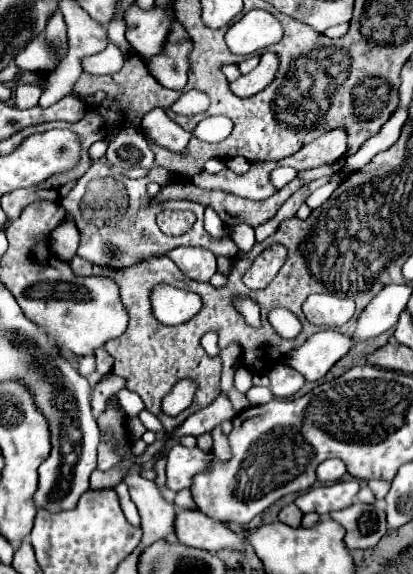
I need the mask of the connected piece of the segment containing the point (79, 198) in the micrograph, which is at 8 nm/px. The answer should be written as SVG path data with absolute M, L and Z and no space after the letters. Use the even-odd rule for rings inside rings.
M96 161L88 169L88 173L76 183L76 187L62 201L68 217L72 217L72 221L76 223L76 227L80 231L80 237L82 237L80 247L78 247L80 257L84 257L86 261L92 261L96 265L104 265L104 267L130 267L134 263L162 255L180 245L200 245L200 247L210 249L214 255L224 255L230 259L238 253L238 247L228 237L214 239L206 233L204 223L202 223L202 217L204 217L202 205L192 203L192 201L150 203L150 197L146 193L146 185L150 181L164 187L170 183L170 173L166 169L150 169L150 173L146 177L126 179L122 173L118 173L118 169L112 169L104 161ZM162 209L190 209L196 215L196 223L184 235L168 237L160 231L156 223L156 216Z

